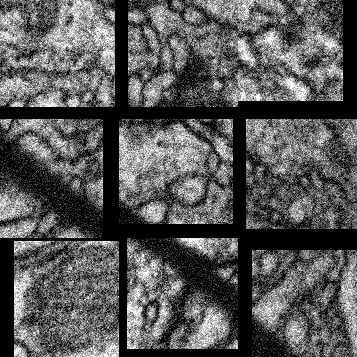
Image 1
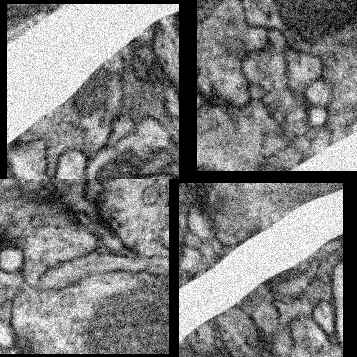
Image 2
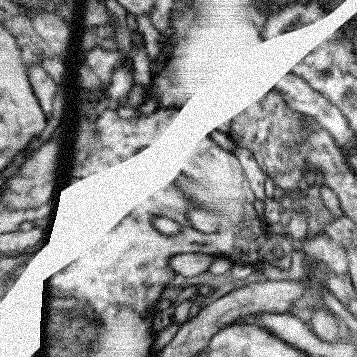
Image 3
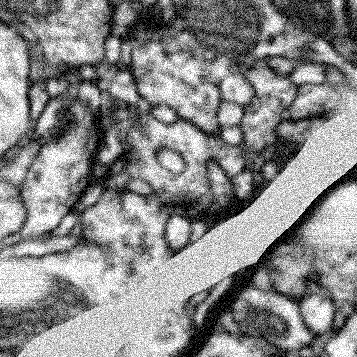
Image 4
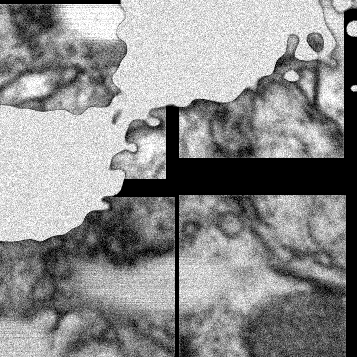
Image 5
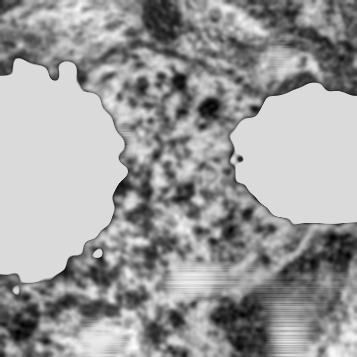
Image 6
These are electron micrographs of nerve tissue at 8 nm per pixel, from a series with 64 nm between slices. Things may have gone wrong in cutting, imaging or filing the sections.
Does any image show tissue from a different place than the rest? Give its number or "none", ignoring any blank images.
6

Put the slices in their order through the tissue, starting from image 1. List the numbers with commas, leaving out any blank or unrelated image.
1, 3, 5, 4, 2

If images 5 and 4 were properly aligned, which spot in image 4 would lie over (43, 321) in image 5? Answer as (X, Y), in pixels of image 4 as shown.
(317, 306)

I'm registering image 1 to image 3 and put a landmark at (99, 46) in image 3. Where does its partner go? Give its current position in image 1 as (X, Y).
(133, 72)

